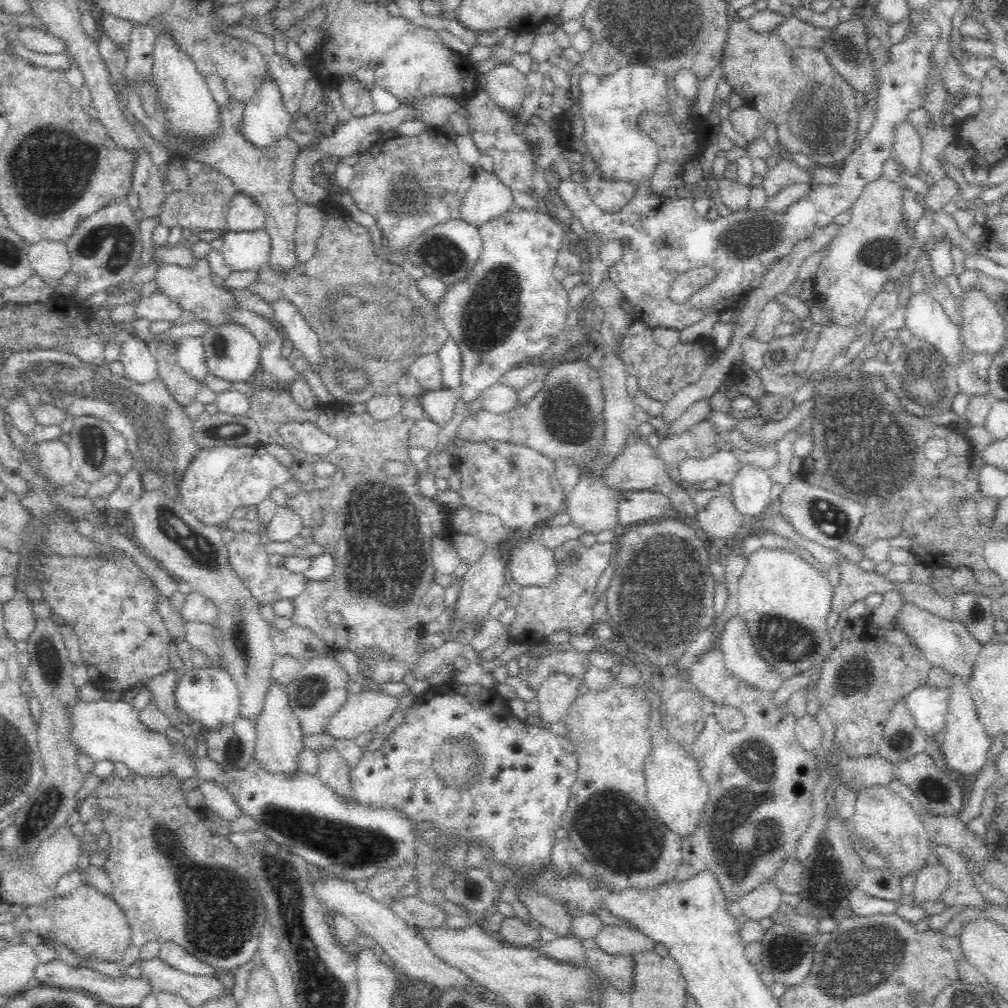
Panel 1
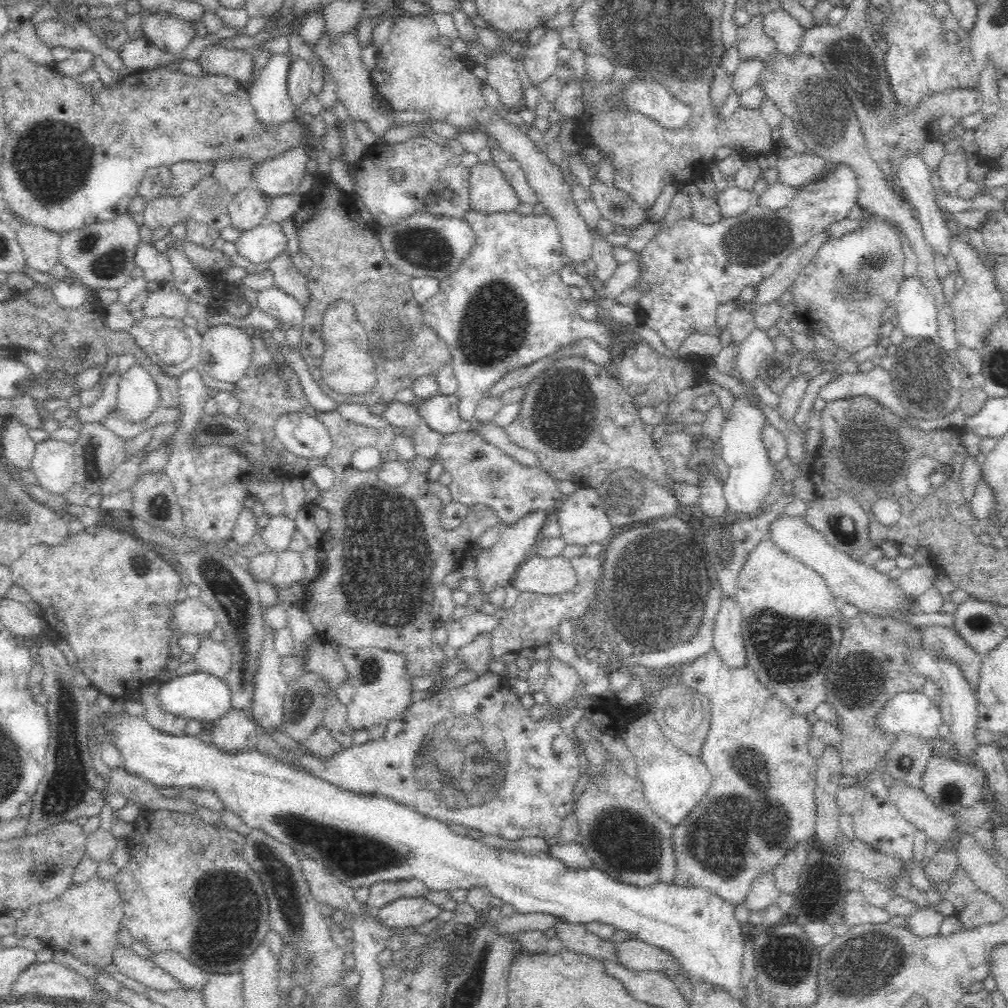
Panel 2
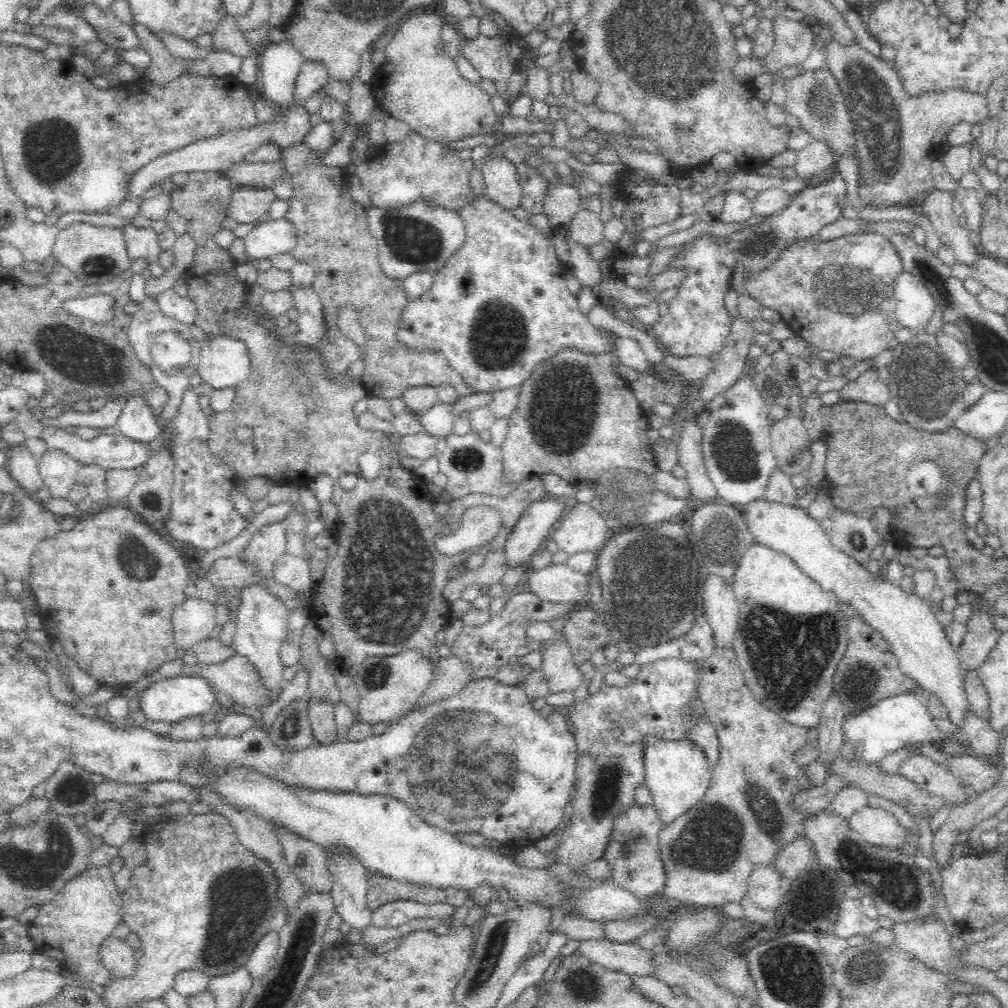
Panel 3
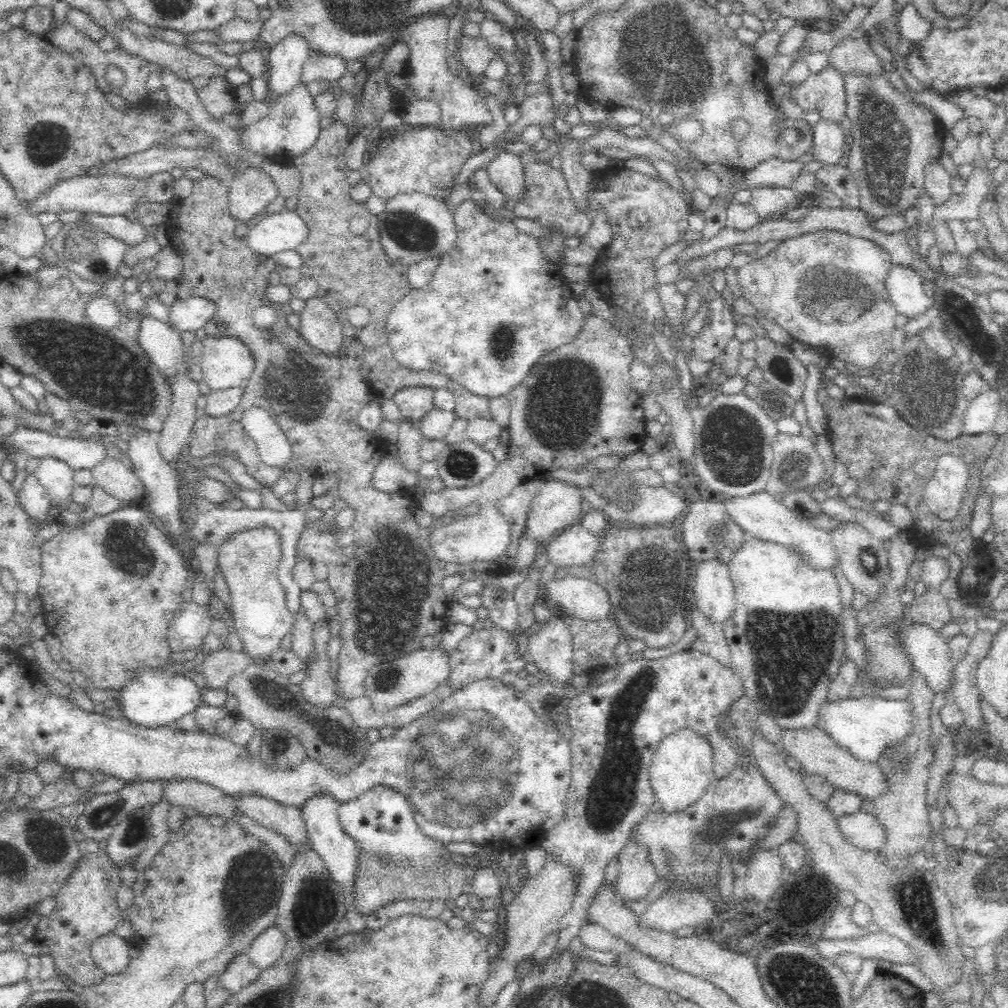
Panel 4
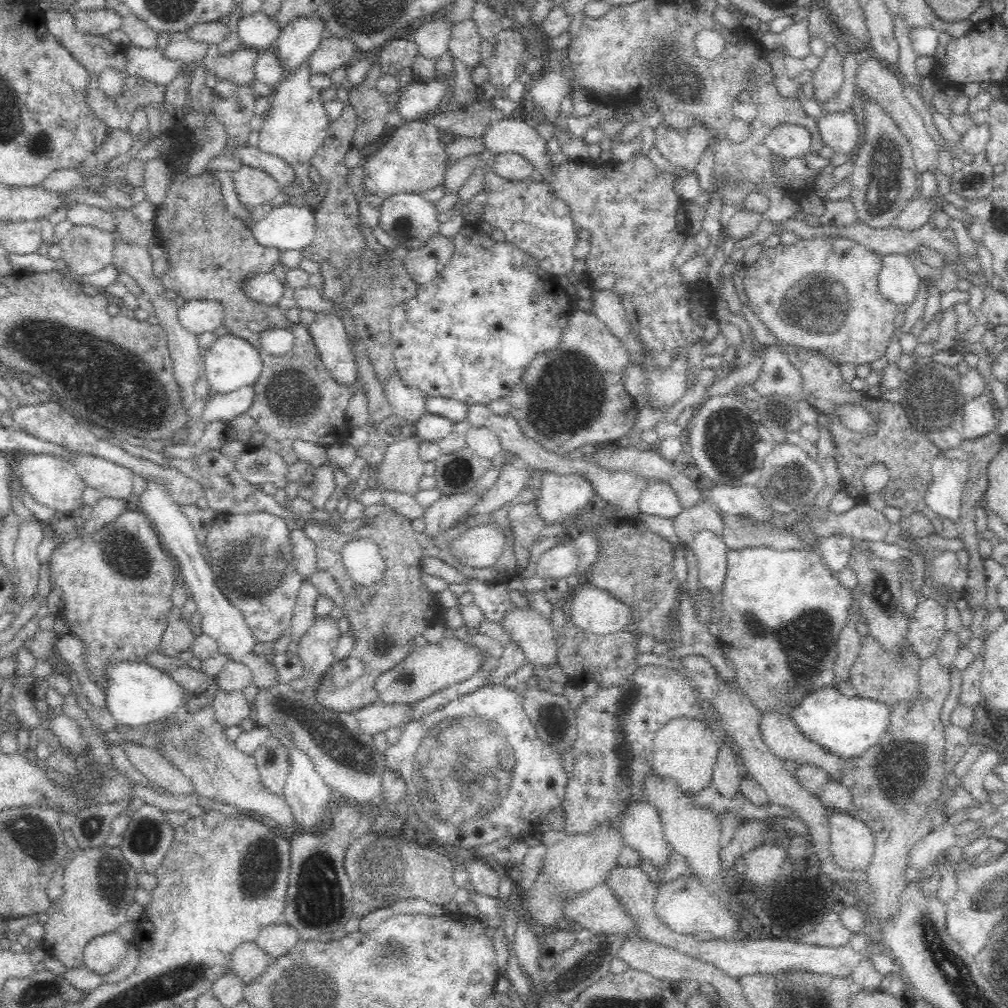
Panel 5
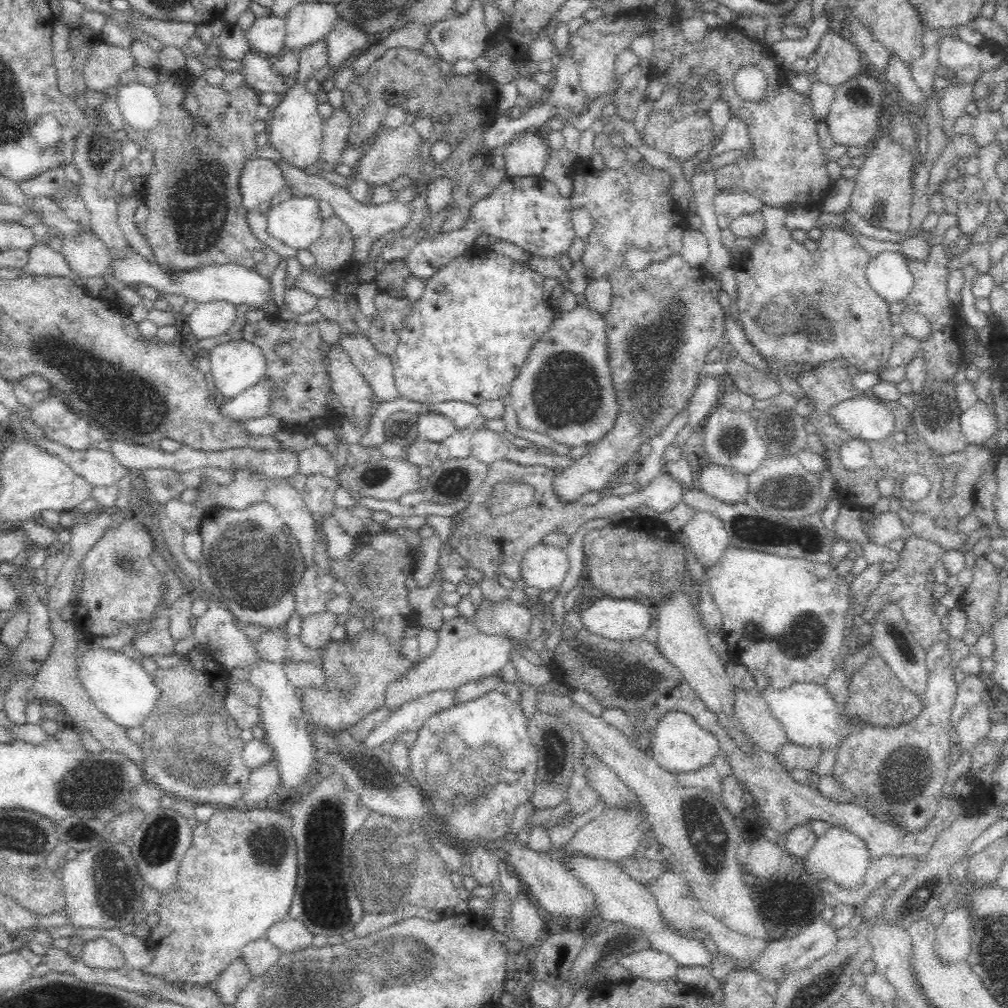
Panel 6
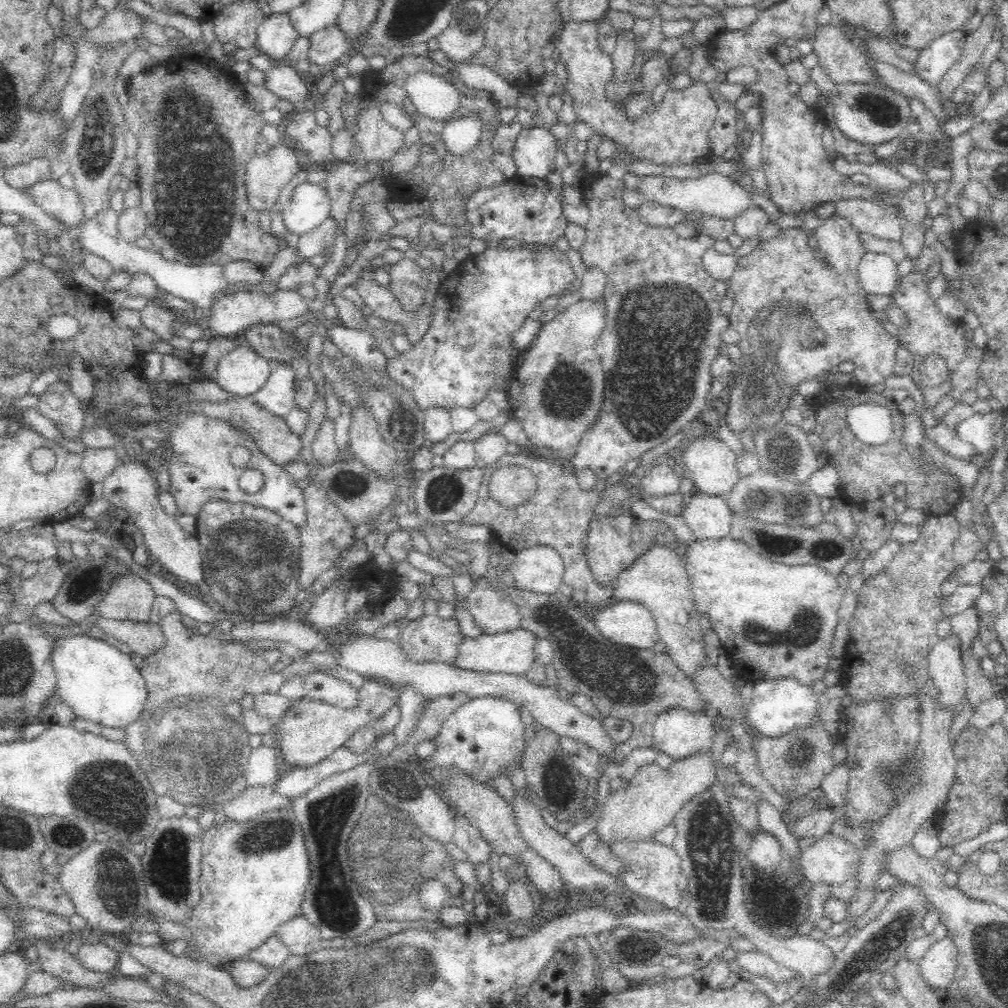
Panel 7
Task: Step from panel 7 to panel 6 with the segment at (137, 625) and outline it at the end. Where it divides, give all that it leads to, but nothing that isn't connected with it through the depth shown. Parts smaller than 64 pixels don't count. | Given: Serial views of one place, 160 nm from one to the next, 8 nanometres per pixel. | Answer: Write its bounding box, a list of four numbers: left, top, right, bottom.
[133,612,177,658]

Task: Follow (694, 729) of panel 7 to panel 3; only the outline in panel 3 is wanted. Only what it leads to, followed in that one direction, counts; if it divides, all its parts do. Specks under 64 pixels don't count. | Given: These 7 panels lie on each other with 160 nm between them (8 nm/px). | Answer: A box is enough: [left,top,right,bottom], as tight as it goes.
[641,735,713,824]

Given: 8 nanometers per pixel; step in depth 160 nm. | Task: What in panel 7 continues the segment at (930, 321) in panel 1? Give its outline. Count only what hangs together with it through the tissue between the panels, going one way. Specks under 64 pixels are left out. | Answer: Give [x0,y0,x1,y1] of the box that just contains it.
[858,251,898,296]

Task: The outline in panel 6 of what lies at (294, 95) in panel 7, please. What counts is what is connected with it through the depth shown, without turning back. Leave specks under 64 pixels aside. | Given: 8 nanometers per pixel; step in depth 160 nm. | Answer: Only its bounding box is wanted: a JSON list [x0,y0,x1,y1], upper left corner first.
[239,51,286,96]

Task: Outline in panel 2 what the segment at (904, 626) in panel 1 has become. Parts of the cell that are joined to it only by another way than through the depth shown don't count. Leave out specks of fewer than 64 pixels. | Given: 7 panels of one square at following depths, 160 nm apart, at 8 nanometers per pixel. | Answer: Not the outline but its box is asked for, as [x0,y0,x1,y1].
[918,624,983,692]

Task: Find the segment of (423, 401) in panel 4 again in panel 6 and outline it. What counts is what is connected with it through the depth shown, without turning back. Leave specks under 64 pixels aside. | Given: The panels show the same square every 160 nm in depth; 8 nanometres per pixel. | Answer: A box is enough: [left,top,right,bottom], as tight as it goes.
[341,331,400,402]

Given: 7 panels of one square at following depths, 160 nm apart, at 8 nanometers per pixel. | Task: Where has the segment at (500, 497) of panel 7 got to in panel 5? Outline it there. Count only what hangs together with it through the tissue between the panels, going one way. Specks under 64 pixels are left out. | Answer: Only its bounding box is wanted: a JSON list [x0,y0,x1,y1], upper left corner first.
[304,486,537,713]

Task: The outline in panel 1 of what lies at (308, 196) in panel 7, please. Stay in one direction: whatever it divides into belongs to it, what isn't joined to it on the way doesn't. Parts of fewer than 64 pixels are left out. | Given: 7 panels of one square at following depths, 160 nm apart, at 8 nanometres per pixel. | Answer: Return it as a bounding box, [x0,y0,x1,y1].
[219,228,271,272]

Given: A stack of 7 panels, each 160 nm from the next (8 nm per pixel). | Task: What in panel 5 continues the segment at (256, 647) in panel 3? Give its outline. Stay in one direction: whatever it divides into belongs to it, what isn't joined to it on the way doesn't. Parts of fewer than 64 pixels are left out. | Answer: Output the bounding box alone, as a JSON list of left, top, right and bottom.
[207,510,302,643]

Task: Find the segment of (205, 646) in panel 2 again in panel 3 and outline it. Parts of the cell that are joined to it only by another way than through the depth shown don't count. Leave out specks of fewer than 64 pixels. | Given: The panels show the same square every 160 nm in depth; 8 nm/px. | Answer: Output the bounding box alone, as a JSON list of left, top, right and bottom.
[195,653,265,710]

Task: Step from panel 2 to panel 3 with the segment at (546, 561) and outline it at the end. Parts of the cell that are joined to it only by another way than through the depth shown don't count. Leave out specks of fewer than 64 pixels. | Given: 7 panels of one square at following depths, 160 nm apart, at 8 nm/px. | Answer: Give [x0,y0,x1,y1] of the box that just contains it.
[522,564,590,603]

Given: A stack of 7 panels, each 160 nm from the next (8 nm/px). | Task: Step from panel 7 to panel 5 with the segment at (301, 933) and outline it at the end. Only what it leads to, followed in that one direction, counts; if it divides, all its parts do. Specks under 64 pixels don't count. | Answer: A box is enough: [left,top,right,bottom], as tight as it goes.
[253,922,300,961]

